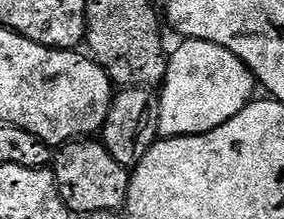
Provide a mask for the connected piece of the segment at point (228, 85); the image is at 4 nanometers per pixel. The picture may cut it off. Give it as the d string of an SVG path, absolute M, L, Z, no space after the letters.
M185 39L177 48L172 48L168 56L169 64L165 81L159 88L159 121L157 122L157 134L162 139L178 139L184 135L202 135L235 117L248 103L255 98L255 80L253 73L235 53L215 45L211 41L202 39Z

